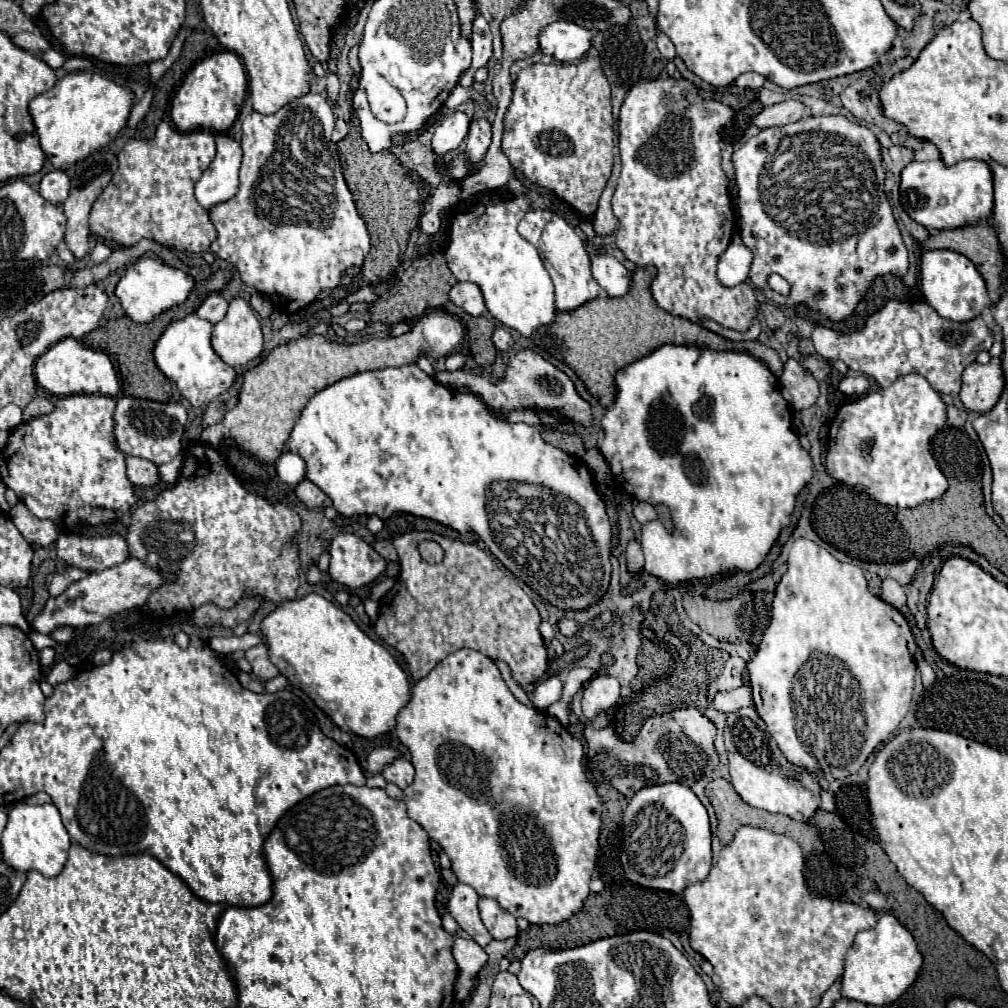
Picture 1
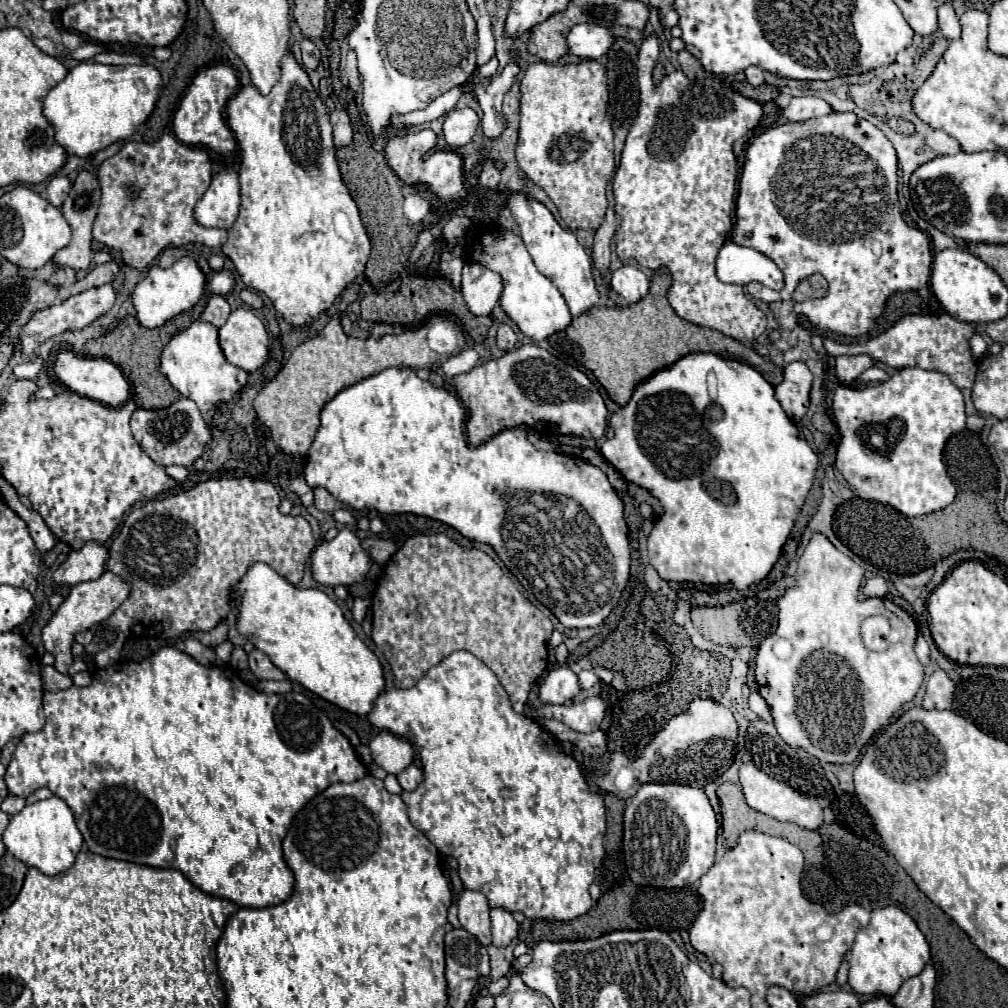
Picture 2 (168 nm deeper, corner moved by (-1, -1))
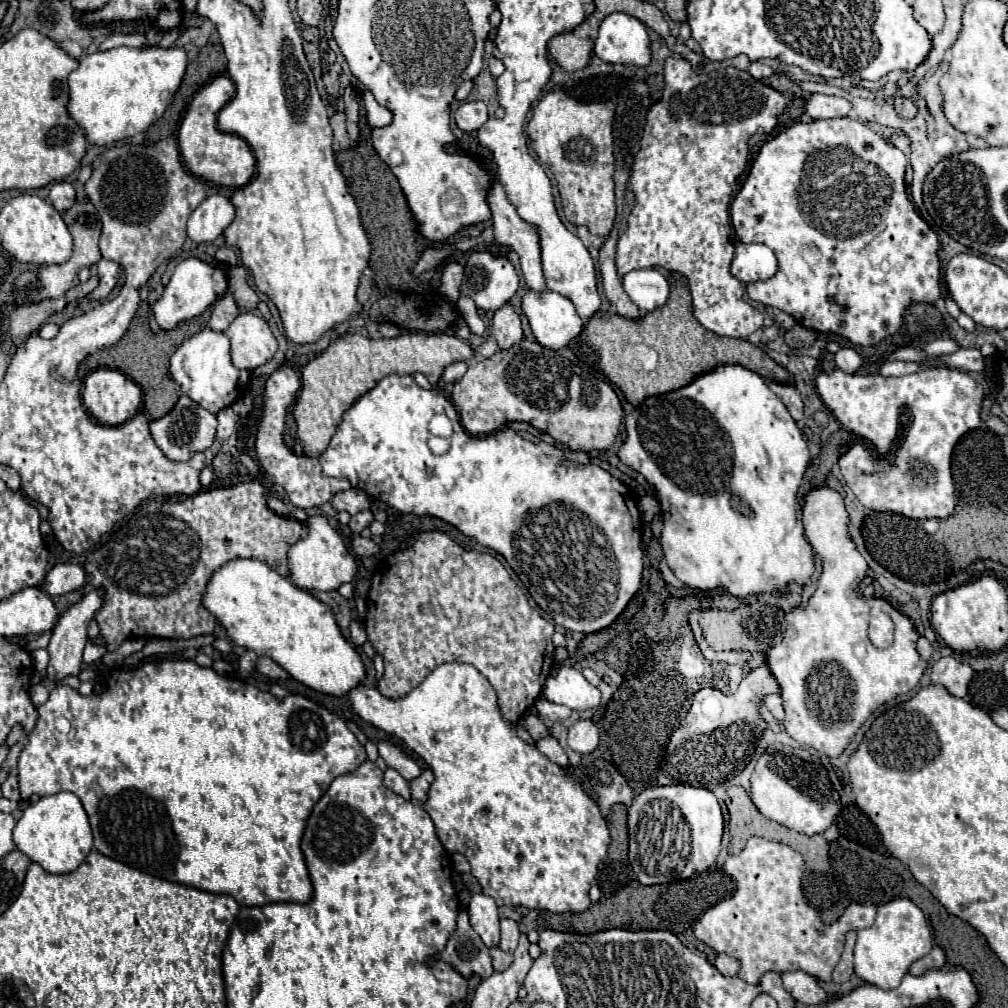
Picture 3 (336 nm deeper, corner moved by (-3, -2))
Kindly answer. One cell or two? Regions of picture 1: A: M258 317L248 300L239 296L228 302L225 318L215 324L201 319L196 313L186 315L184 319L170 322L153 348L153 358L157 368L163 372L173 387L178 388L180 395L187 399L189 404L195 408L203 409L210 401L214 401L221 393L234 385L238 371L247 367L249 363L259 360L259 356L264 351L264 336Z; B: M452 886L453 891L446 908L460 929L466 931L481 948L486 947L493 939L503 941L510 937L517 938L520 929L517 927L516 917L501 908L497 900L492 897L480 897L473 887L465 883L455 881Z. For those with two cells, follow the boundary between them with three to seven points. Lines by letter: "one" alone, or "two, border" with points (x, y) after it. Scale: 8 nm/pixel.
A: two, border (213, 324), (210, 342), (214, 352), (237, 371)
B: two, border (480, 897), (477, 900), (480, 920), (494, 938)

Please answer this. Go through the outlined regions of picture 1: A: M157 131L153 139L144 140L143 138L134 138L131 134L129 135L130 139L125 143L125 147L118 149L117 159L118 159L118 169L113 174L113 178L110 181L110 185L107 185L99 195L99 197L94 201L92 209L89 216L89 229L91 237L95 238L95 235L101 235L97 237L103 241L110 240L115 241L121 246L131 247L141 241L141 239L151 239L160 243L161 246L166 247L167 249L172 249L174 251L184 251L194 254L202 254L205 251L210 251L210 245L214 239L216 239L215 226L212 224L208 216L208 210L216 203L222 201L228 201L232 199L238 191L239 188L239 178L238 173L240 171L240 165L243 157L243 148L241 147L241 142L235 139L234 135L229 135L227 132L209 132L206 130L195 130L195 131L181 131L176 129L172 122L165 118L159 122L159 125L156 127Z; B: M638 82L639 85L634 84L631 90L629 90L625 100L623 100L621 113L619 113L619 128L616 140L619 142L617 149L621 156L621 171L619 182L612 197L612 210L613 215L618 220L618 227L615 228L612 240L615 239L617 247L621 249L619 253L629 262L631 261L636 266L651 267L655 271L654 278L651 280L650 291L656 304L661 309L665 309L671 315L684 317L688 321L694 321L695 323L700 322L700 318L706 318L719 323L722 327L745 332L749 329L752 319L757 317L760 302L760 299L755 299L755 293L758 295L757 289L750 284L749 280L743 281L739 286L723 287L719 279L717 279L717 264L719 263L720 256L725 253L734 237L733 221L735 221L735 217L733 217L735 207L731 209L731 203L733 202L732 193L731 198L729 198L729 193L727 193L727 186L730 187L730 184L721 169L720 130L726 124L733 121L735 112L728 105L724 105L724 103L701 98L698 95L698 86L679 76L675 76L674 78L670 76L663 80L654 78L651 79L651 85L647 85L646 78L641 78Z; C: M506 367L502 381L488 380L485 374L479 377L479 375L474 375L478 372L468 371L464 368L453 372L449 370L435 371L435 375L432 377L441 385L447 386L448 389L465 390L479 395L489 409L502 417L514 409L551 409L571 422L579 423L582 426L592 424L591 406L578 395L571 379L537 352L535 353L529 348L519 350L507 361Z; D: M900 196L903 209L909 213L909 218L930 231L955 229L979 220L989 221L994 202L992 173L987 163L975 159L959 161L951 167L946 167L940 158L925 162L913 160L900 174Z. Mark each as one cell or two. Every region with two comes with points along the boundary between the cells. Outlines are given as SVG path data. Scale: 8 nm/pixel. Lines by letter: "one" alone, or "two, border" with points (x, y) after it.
A: two, border (212, 132), (215, 143), (214, 156), (194, 183), (193, 188), (195, 199), (207, 210)
B: one
C: one
D: one

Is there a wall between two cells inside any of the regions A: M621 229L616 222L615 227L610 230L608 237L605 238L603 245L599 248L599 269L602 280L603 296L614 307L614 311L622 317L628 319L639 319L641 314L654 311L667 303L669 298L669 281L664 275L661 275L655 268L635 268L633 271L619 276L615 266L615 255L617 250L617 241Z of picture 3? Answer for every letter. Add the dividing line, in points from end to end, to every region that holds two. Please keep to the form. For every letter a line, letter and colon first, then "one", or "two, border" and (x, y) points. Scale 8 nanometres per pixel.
A: two, border (621, 276), (620, 280), (623, 290), (641, 313)

